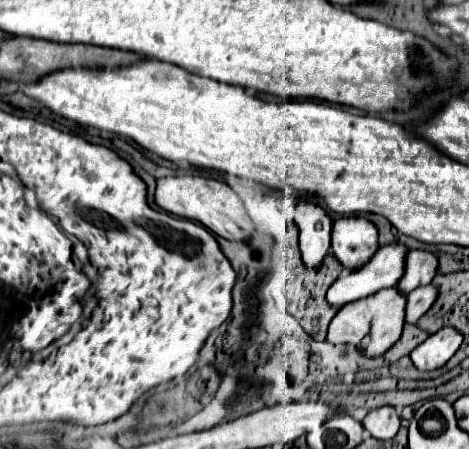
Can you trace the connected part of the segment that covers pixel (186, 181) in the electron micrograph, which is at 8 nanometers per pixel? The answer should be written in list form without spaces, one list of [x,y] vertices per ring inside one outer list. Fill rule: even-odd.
[[[199,175],[161,177],[157,179],[155,203],[169,213],[197,221],[205,225],[209,231],[213,231],[215,235],[221,235],[231,241],[247,241],[253,235],[253,221],[249,219],[237,193],[227,183],[221,183],[215,179],[205,179]]]

